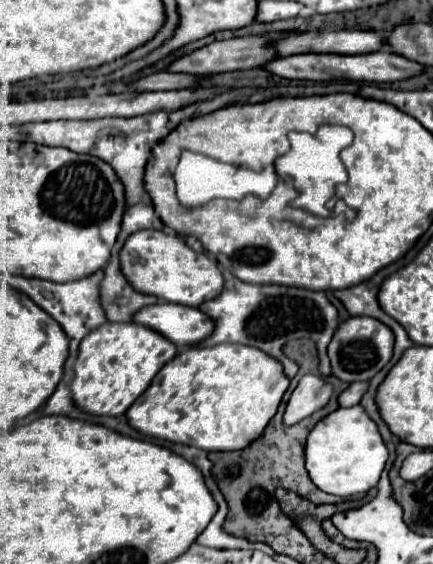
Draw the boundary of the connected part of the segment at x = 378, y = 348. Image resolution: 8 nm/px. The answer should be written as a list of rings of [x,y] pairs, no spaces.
[[[350,317],[344,323],[340,323],[328,345],[332,375],[346,383],[368,381],[390,361],[392,347],[394,347],[394,335],[386,325],[382,325],[372,317]]]

